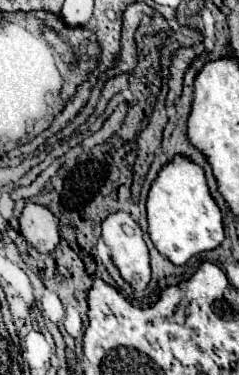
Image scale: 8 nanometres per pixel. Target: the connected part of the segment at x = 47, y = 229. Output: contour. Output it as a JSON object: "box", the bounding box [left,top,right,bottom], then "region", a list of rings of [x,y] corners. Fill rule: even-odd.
{"box":[20,203,60,253],"region":[[[26,203],[20,217],[20,227],[26,241],[40,253],[54,251],[60,241],[56,217],[42,205]]]}

